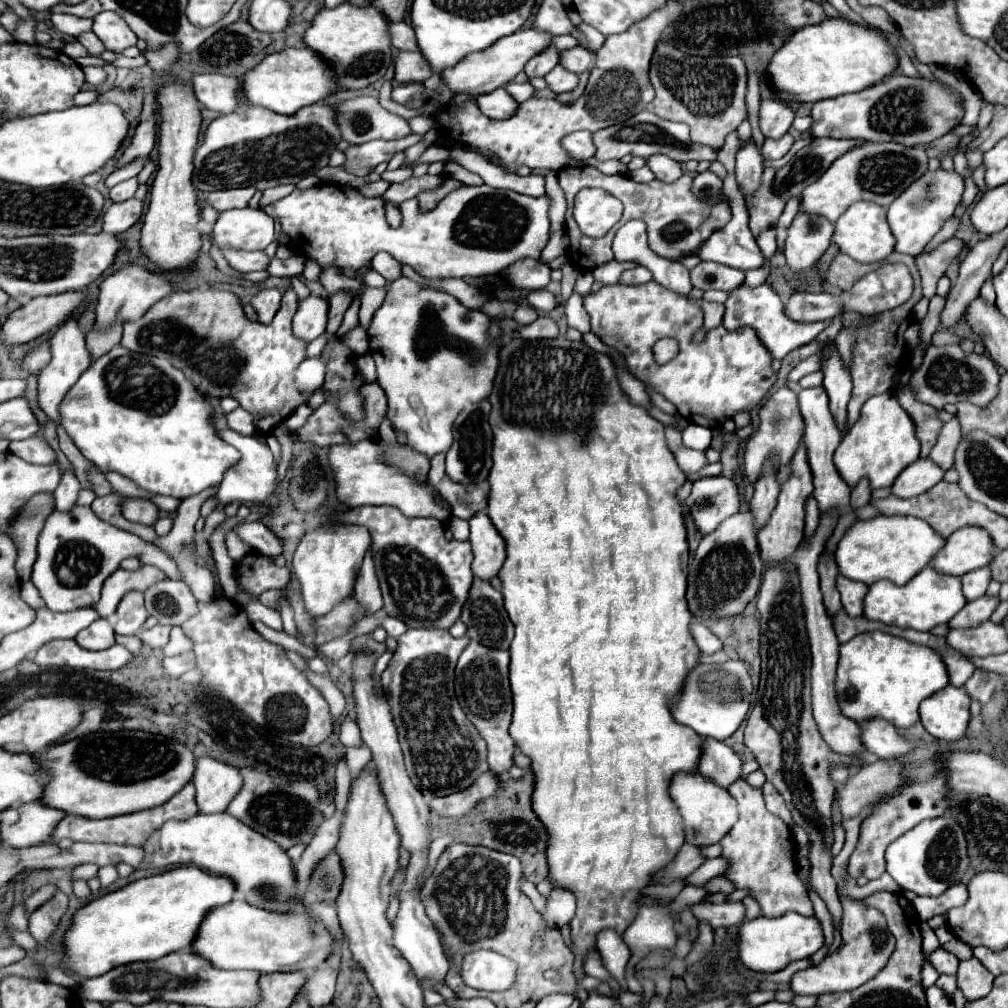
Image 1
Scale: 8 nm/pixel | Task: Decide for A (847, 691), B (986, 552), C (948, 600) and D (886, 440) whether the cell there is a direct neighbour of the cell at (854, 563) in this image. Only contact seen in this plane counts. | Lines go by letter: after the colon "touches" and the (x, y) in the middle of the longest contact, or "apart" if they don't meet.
A: apart
B: touches (936, 552)
C: touches (897, 583)
D: apart

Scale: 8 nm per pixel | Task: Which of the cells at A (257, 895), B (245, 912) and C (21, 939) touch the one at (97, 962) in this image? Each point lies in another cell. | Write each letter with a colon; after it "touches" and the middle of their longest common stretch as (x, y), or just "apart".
A: touches (213, 874)
B: touches (204, 917)
C: apart

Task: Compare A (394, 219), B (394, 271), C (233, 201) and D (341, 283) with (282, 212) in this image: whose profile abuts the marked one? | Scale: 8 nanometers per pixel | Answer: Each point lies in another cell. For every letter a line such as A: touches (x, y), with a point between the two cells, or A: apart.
A: touches (386, 218)
B: touches (388, 253)
C: apart
D: touches (332, 265)

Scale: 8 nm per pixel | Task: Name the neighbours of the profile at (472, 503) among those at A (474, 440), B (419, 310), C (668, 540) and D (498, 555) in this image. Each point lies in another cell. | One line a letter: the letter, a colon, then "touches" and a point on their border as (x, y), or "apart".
A: touches (458, 481)
B: touches (436, 454)
C: touches (489, 486)
D: touches (477, 513)

